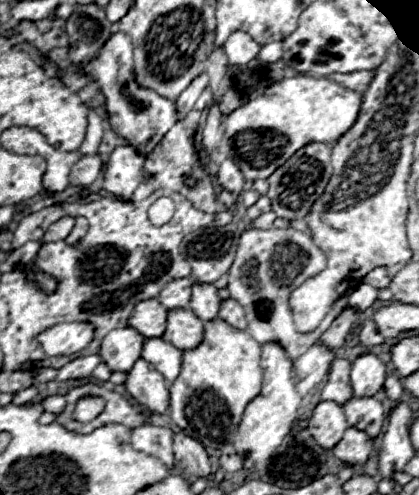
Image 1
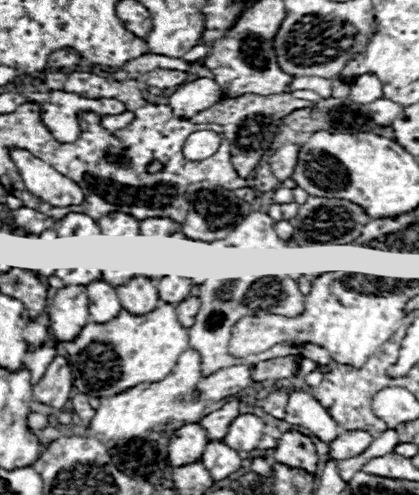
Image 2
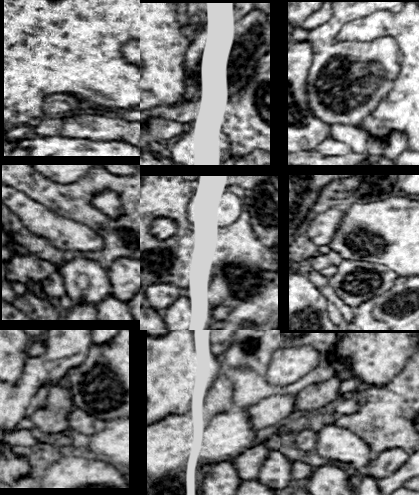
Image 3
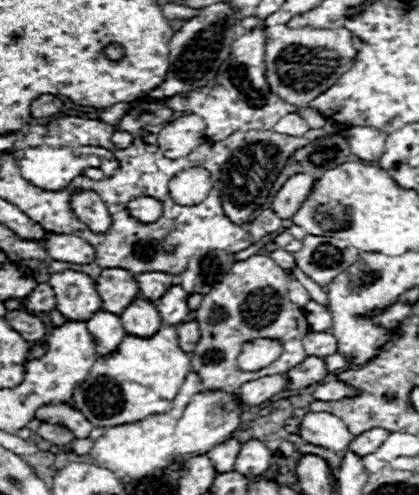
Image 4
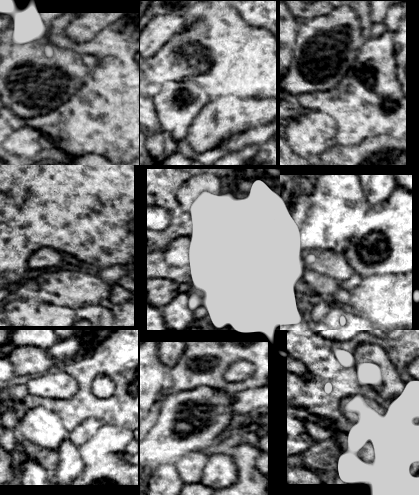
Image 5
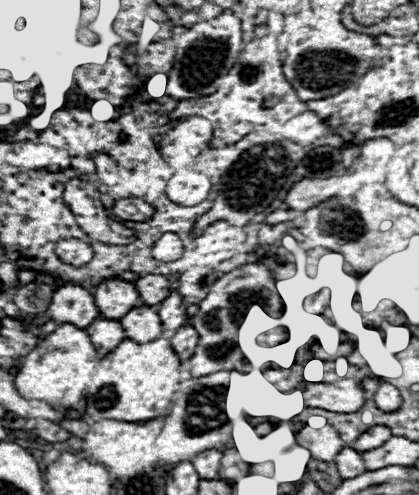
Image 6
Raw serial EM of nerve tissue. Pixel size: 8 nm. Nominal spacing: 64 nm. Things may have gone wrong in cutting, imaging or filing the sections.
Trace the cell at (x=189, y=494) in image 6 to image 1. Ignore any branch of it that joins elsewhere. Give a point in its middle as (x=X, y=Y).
(x=328, y=425)

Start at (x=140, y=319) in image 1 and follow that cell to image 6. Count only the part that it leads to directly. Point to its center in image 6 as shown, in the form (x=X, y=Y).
(x=115, y=296)

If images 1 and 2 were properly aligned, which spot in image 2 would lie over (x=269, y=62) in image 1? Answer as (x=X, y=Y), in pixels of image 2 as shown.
(x=381, y=112)

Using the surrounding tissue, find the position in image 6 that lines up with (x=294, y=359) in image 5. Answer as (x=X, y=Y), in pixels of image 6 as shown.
(x=4, y=198)

